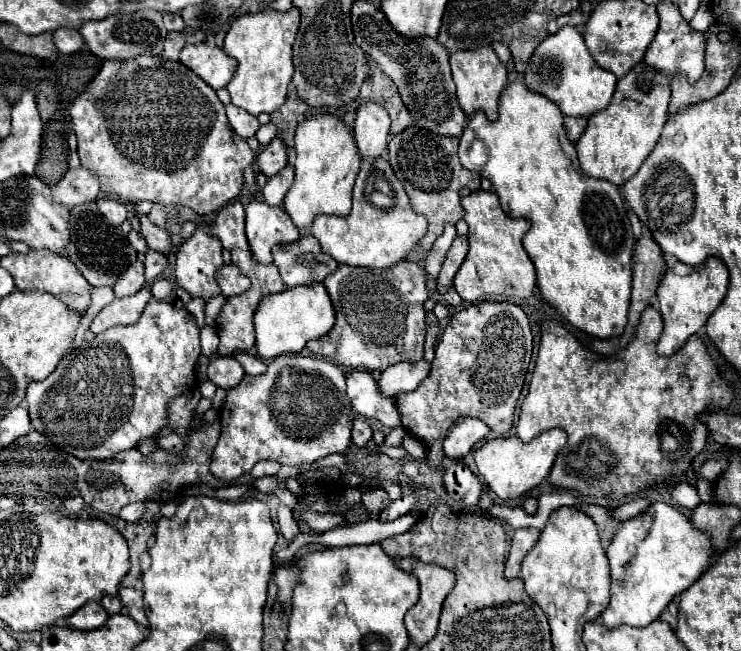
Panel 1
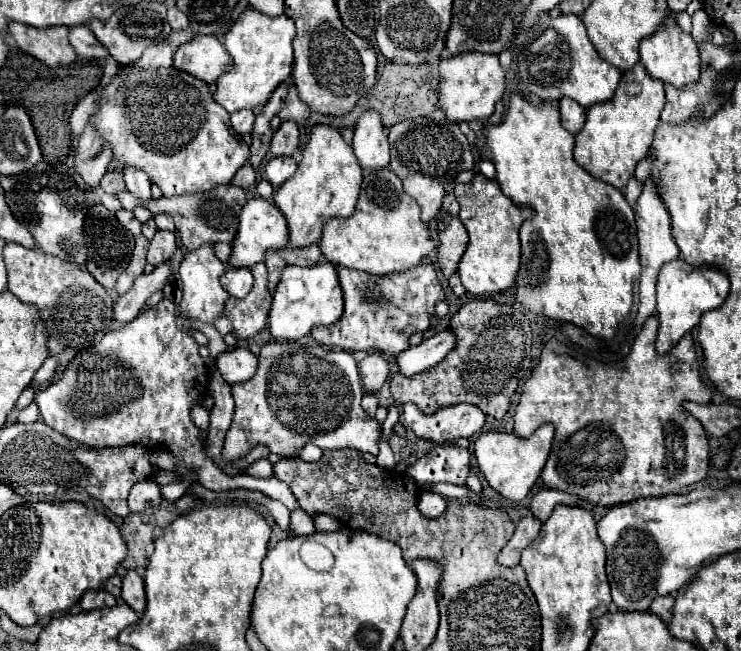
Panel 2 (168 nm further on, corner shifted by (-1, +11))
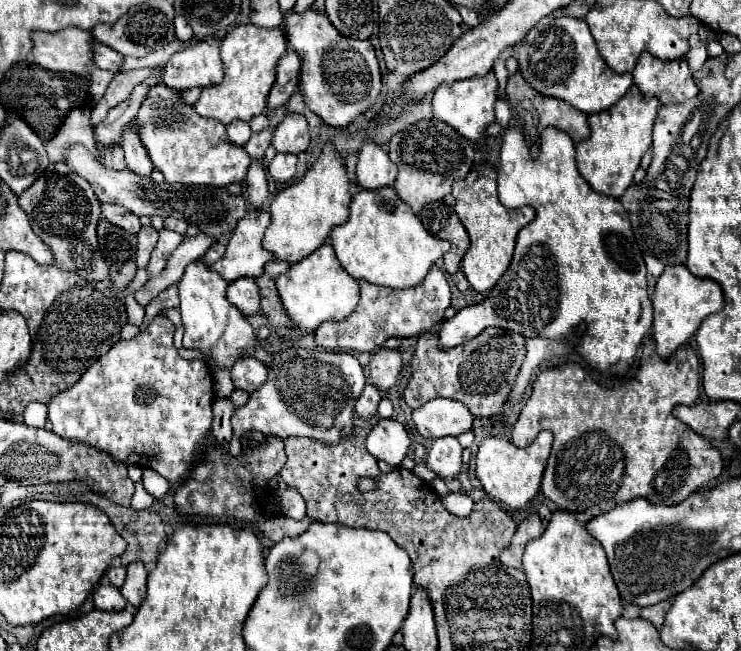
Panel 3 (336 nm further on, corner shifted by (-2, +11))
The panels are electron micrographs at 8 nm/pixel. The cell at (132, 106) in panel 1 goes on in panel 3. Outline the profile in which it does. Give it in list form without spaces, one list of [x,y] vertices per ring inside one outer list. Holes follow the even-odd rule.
[[[155,84],[149,88],[149,94],[143,100],[143,106],[139,108],[133,128],[141,138],[143,148],[147,150],[153,166],[165,176],[165,182],[169,184],[201,184],[201,186],[227,186],[231,182],[243,182],[247,174],[247,164],[251,162],[249,154],[243,146],[235,146],[227,138],[227,128],[215,120],[215,118],[203,118],[195,112],[193,106],[183,102],[183,92],[173,90],[165,84]]]

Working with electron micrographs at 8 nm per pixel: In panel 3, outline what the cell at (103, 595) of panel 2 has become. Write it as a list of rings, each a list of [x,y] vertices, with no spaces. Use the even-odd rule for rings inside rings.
[[[99,584],[99,588],[93,592],[93,602],[95,602],[95,608],[99,610],[123,610],[127,604],[119,588],[111,584]]]

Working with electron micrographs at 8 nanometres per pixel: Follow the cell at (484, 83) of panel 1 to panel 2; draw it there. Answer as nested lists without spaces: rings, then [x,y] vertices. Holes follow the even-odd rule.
[[[466,52],[460,56],[440,60],[440,82],[438,82],[438,102],[436,108],[456,124],[470,120],[484,120],[492,116],[494,104],[504,96],[504,70],[496,54]]]

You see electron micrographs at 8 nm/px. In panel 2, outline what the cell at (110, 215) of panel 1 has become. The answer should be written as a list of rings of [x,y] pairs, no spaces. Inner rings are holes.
[[[110,168],[110,170],[108,170],[108,174],[100,180],[100,186],[102,186],[108,194],[112,194],[112,196],[116,196],[118,192],[124,192],[124,190],[126,190],[126,188],[124,188],[122,172],[116,170],[116,168]]]

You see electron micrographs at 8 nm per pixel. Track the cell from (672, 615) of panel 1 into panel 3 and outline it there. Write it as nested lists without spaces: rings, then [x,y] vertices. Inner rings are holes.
[[[661,600],[661,602],[653,604],[653,606],[641,608],[641,616],[643,616],[645,620],[653,622],[653,626],[659,630],[659,628],[663,626],[663,622],[665,622],[665,614],[669,612],[669,608],[671,608],[671,602],[669,602],[669,600]]]

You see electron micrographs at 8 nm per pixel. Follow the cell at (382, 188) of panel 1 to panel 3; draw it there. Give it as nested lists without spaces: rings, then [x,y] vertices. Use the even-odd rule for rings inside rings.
[[[393,186],[377,190],[359,190],[351,200],[349,220],[335,226],[329,234],[331,246],[341,266],[355,278],[367,280],[387,288],[411,288],[417,286],[427,270],[449,250],[447,240],[433,238],[405,204]]]

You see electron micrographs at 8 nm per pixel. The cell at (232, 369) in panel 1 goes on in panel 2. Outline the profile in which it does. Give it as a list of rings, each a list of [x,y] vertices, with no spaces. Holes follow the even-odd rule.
[[[248,348],[226,350],[216,358],[216,368],[228,384],[246,382],[258,368],[258,358]]]

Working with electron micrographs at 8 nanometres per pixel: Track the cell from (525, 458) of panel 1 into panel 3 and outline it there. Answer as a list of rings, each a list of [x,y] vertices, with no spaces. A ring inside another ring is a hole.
[[[543,430],[535,438],[535,442],[529,444],[527,448],[517,448],[513,442],[503,440],[503,438],[495,438],[495,436],[485,438],[481,442],[477,458],[475,458],[475,472],[483,484],[483,490],[513,510],[525,506],[539,492],[541,476],[547,466],[551,444],[553,444],[553,434],[549,430]]]

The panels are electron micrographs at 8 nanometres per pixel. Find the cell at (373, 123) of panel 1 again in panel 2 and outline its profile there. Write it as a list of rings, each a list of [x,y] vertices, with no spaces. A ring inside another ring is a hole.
[[[364,112],[354,128],[354,154],[364,172],[378,172],[390,166],[390,148],[378,112]]]

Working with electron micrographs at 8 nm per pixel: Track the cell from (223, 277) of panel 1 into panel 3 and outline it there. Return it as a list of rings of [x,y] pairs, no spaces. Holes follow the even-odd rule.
[[[237,278],[227,288],[227,300],[243,314],[255,314],[259,310],[259,288],[255,278]]]

